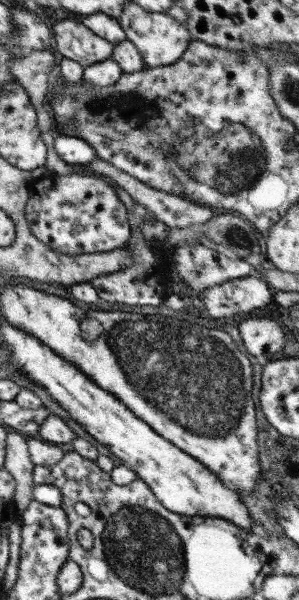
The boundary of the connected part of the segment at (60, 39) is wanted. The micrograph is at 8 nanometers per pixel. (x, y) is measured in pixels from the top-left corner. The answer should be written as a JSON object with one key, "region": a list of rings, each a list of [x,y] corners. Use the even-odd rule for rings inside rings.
{"region":[[[64,19],[54,23],[51,29],[52,36],[54,37],[54,43],[56,43],[54,49],[56,49],[56,52],[58,52],[60,57],[65,57],[66,59],[75,61],[82,67],[104,61],[111,57],[114,45],[108,43],[108,41],[105,41],[104,39],[101,39],[98,35],[94,35],[90,29],[80,22]]]}

